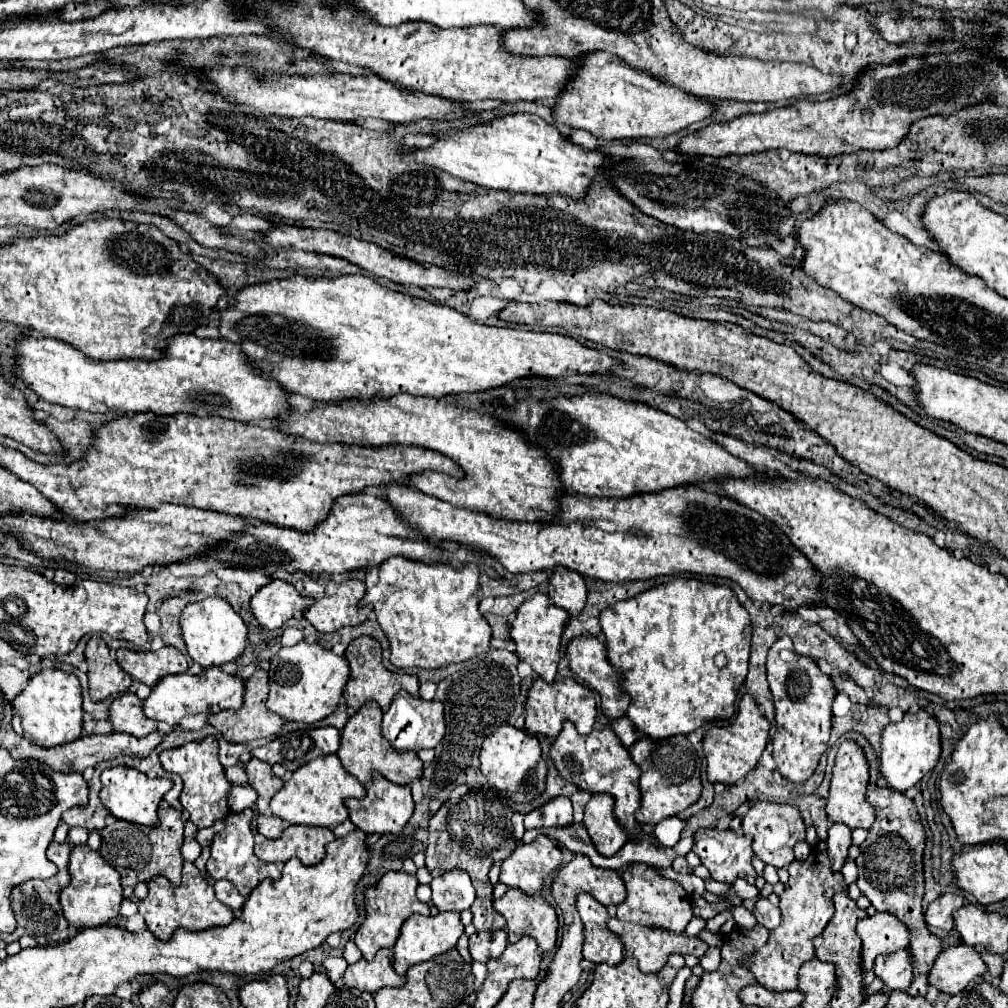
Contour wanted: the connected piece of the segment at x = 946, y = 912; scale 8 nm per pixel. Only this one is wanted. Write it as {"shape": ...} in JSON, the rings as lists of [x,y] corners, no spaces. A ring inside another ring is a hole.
{"shape":[[[944,893],[936,901],[932,901],[924,913],[928,927],[938,927],[944,931],[954,929],[952,913],[964,905],[964,899],[956,893]]]}

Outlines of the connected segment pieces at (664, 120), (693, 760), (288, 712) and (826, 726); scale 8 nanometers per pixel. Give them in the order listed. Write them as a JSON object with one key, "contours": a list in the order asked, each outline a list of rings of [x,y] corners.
{"contours":[[[[596,51],[578,57],[576,79],[570,81],[564,93],[558,95],[558,105],[552,111],[556,121],[610,141],[668,137],[696,121],[714,115],[716,107],[712,101],[698,99],[662,79],[648,75],[648,71],[630,67],[614,53]]],[[[674,735],[664,741],[660,741],[660,739],[652,741],[648,737],[638,739],[630,747],[630,755],[632,755],[634,763],[642,769],[642,777],[640,777],[642,805],[636,813],[638,823],[656,825],[662,819],[672,817],[698,801],[698,797],[702,793],[702,785],[700,785],[702,761],[696,755],[692,743],[686,739],[686,735]]],[[[300,641],[292,647],[280,647],[280,651],[270,659],[270,695],[266,707],[272,713],[280,715],[284,721],[302,721],[312,725],[334,713],[348,681],[348,675],[348,661],[344,657],[334,655],[320,643]]],[[[780,637],[768,651],[766,673],[770,691],[776,705],[776,735],[772,739],[776,769],[792,783],[804,783],[818,767],[820,755],[828,749],[828,737],[832,729],[832,701],[836,697],[834,683],[824,675],[818,665],[798,655],[790,637]]]]}

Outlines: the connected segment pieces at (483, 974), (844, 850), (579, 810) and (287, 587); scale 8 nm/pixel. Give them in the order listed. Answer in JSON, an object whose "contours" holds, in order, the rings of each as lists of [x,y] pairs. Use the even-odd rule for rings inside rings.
{"contours":[[[[477,961],[472,962],[472,974],[474,975],[475,990],[479,991],[483,985],[484,980],[487,977],[487,967],[486,964]]],[[[836,823],[828,829],[828,839],[826,839],[826,845],[828,845],[828,857],[830,857],[830,863],[832,863],[832,871],[840,871],[844,861],[848,859],[848,847],[852,845],[852,839],[850,839],[850,829],[844,829],[844,825]]],[[[578,789],[578,791],[570,797],[572,807],[574,807],[574,823],[582,823],[582,815],[584,815],[584,807],[586,807],[588,799],[590,799],[590,795],[588,795],[586,791],[582,791],[582,789]]],[[[274,579],[262,587],[250,601],[250,611],[256,621],[266,629],[282,627],[294,611],[304,611],[306,599],[286,581]]]]}

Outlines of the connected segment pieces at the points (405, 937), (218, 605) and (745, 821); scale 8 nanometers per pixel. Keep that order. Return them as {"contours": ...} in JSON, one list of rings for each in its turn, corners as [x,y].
{"contours":[[[[448,911],[448,913],[438,913],[436,917],[422,917],[422,915],[412,915],[412,917],[408,917],[408,919],[404,921],[402,929],[400,929],[398,941],[396,941],[394,947],[392,947],[392,951],[394,951],[394,961],[392,961],[392,965],[394,965],[396,973],[404,975],[410,965],[428,961],[428,959],[432,959],[432,957],[436,957],[436,955],[442,955],[442,953],[454,949],[458,937],[460,937],[462,933],[464,933],[464,925],[460,923],[460,913],[456,913],[456,911],[454,911],[454,913],[452,913],[452,911]]],[[[206,597],[198,603],[186,605],[180,615],[180,629],[182,629],[188,655],[204,669],[236,661],[246,647],[246,635],[248,635],[246,623],[230,607],[230,603],[220,597]]],[[[758,801],[750,807],[750,811],[742,817],[742,831],[754,837],[752,849],[758,859],[774,867],[788,867],[794,861],[792,847],[804,839],[804,823],[800,819],[800,811],[790,805],[778,805],[770,801]]]]}

